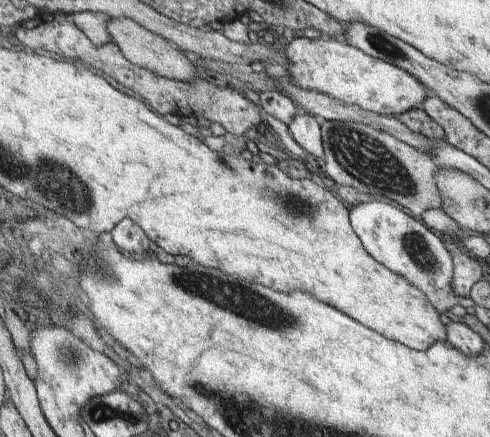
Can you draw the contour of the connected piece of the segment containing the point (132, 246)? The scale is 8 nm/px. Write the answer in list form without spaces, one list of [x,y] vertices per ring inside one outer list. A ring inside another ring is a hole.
[[[122,218],[122,221],[112,228],[110,234],[113,242],[120,250],[131,252],[136,256],[152,254],[152,243],[146,238],[142,228],[128,218]]]

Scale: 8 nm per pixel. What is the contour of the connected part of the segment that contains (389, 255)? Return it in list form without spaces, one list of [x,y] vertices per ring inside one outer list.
[[[382,200],[361,202],[350,209],[349,219],[370,256],[392,272],[398,272],[398,276],[406,278],[406,282],[414,284],[418,290],[422,290],[438,312],[450,312],[450,308],[456,305],[474,306],[469,297],[456,298],[452,294],[453,258],[442,240],[426,226],[422,226],[420,220],[404,214],[400,206]]]

